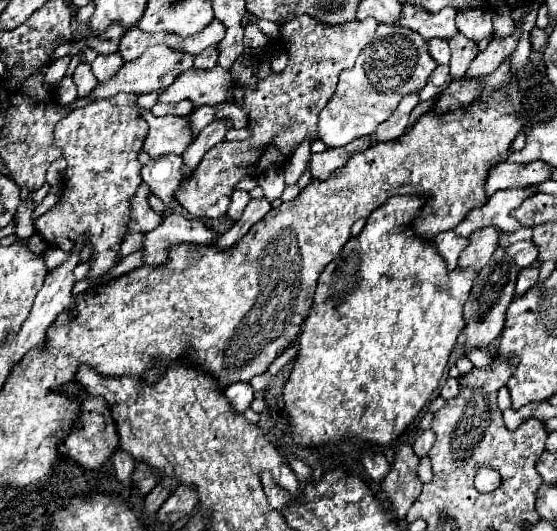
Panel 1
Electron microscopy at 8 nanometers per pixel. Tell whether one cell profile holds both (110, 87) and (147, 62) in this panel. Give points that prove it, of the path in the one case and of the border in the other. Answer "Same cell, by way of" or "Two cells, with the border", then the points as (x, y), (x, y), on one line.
Same cell, by way of (126, 70)

